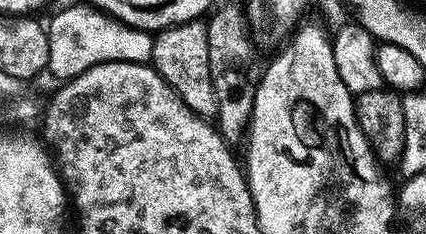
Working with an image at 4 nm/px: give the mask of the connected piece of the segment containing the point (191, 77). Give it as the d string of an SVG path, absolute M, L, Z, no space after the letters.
M193 19L175 27L169 27L153 36L154 44L150 63L160 77L188 105L188 109L203 117L218 114L216 93L212 85L212 73L208 65L208 29L202 19Z

